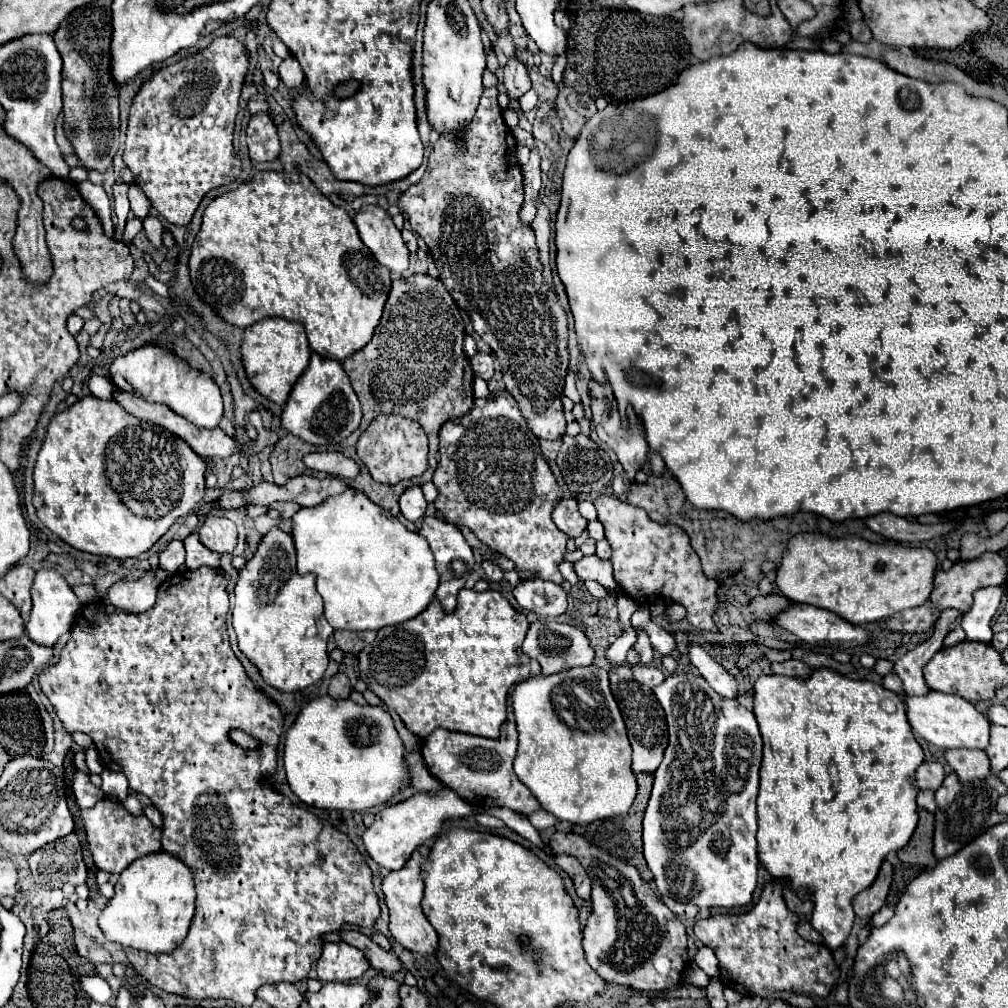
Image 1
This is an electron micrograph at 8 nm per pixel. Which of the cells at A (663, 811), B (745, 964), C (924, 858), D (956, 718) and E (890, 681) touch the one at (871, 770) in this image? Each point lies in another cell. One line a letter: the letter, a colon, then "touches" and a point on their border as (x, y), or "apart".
A: touches (758, 784)
B: touches (827, 946)
C: touches (913, 831)
D: touches (907, 718)
E: touches (892, 691)

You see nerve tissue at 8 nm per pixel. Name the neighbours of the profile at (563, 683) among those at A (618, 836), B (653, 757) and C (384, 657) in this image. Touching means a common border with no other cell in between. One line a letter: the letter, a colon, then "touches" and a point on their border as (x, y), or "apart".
A: touches (611, 818)
B: touches (623, 721)
C: touches (526, 679)

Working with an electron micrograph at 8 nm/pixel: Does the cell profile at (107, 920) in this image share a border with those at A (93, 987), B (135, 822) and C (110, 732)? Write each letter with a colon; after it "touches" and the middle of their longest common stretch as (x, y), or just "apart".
A: apart
B: touches (139, 857)
C: touches (191, 918)

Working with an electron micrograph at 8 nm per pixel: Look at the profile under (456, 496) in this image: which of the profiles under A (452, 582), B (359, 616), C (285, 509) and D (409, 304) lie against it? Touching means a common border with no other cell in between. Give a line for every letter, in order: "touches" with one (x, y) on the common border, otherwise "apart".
A: touches (446, 520)
B: apart
C: apart
D: touches (452, 419)

